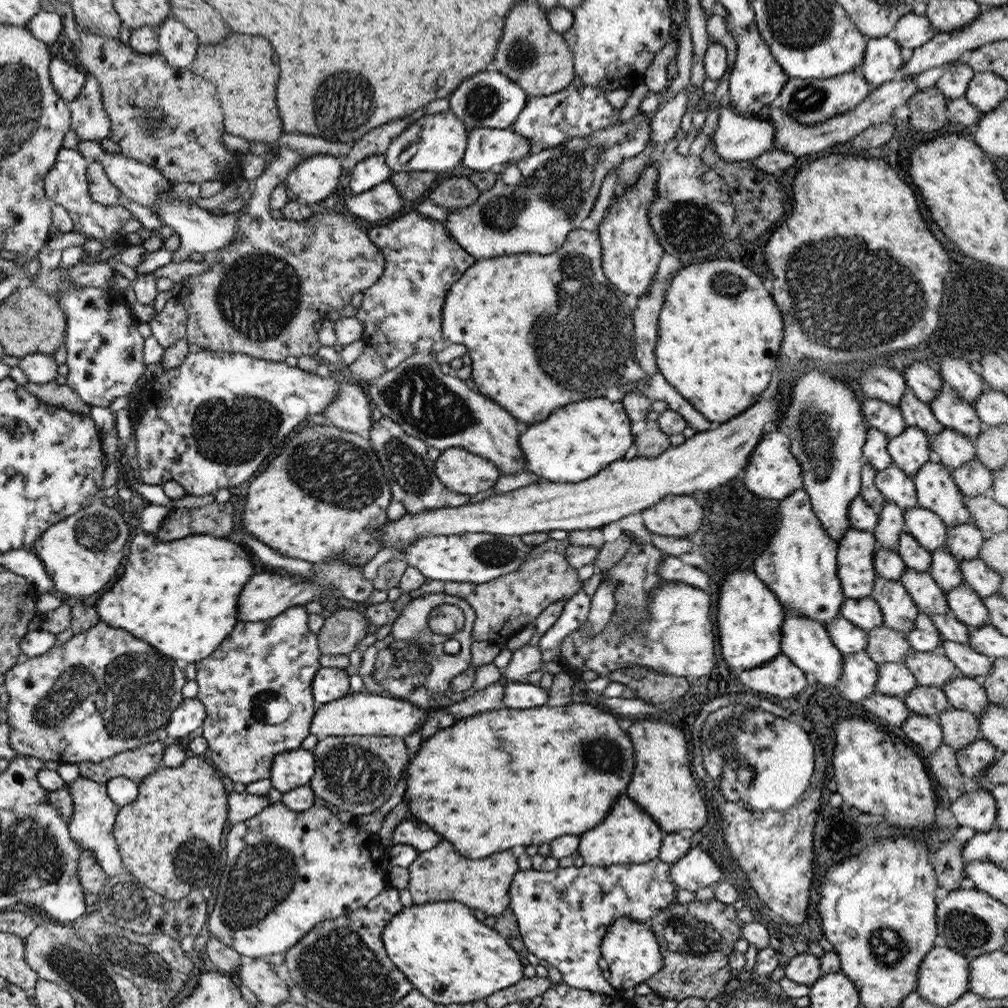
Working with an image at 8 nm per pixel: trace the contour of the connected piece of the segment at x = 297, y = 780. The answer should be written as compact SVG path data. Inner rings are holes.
M294 749L272 758L269 780L273 789L283 793L307 785L314 770L315 761L310 750Z

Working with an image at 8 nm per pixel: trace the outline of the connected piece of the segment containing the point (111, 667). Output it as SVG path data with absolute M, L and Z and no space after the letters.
M103 621L63 644L54 644L37 657L22 657L4 677L3 686L9 696L6 721L9 747L17 756L34 756L61 764L96 763L158 740L171 714L184 700L181 688L187 681L181 663Z

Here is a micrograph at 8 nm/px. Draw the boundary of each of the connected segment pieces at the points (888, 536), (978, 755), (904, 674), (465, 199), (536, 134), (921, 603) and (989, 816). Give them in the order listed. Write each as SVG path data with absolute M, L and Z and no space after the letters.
M886 501L877 513L877 524L873 528L876 548L895 551L899 534L905 530L903 511L890 501Z
M983 738L971 742L966 748L957 750L954 754L961 776L976 783L977 778L983 776L983 770L987 770L995 762L995 748Z
M881 662L877 664L877 668L875 693L902 699L918 686L915 678L909 673L903 662Z
M456 176L435 183L431 190L427 200L447 210L470 206L481 194L469 178Z
M574 78L569 86L553 94L527 96L525 106L511 124L510 129L525 137L529 143L541 144L542 149L561 145L573 137L587 137L591 132L619 123L618 110L605 98L605 92L585 86Z
M905 568L899 583L903 585L920 613L928 617L931 614L949 613L944 591L935 584L928 572L915 572L911 568Z
M988 788L962 792L948 809L958 826L971 828L975 832L987 832L995 827L995 801Z

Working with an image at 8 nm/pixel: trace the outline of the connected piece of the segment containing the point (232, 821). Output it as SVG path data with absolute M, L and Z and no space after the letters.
M228 789L226 797L226 818L229 825L235 825L248 820L269 805L267 799L263 796L251 795L246 791L237 793Z

